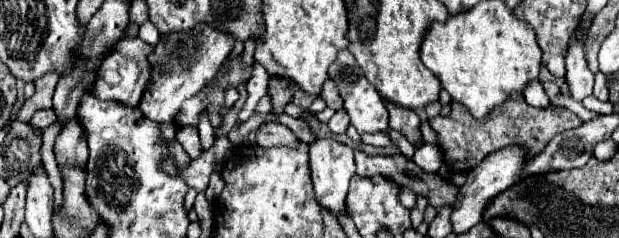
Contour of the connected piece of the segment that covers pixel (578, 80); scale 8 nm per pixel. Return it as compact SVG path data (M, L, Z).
M581 33L577 43L573 43L567 51L567 73L565 81L569 85L569 95L575 101L583 101L593 91L593 73L587 69L585 61L585 39L587 35Z

